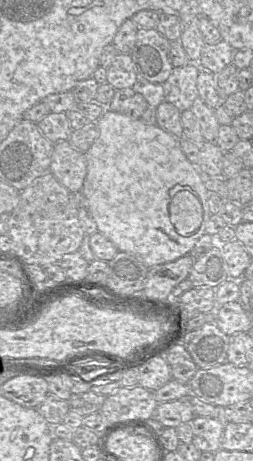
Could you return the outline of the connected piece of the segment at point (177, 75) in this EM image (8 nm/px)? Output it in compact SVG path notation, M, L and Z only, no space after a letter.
M196 63L174 67L169 78L162 84L165 101L180 112L190 110L198 97L197 77L200 67Z

